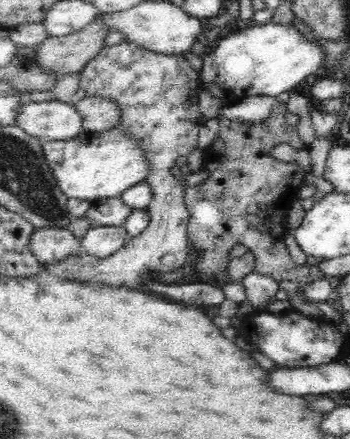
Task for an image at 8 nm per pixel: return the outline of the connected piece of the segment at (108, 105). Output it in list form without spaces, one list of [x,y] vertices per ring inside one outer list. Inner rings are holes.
[[[85,96],[70,104],[81,117],[82,129],[86,133],[110,130],[120,119],[118,104],[104,96]]]

